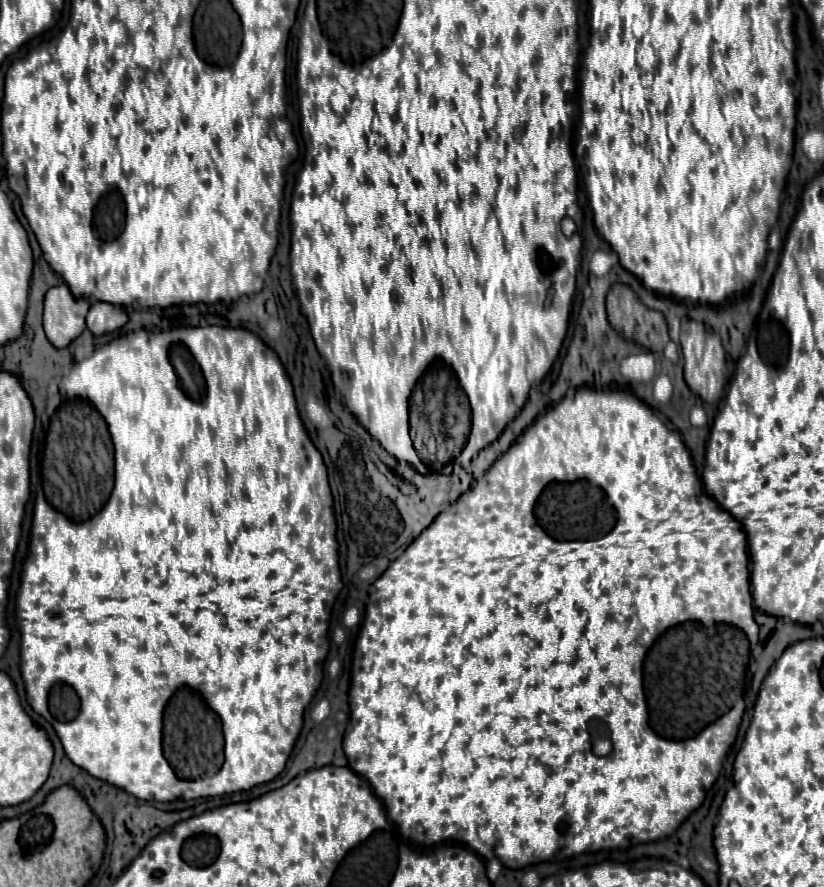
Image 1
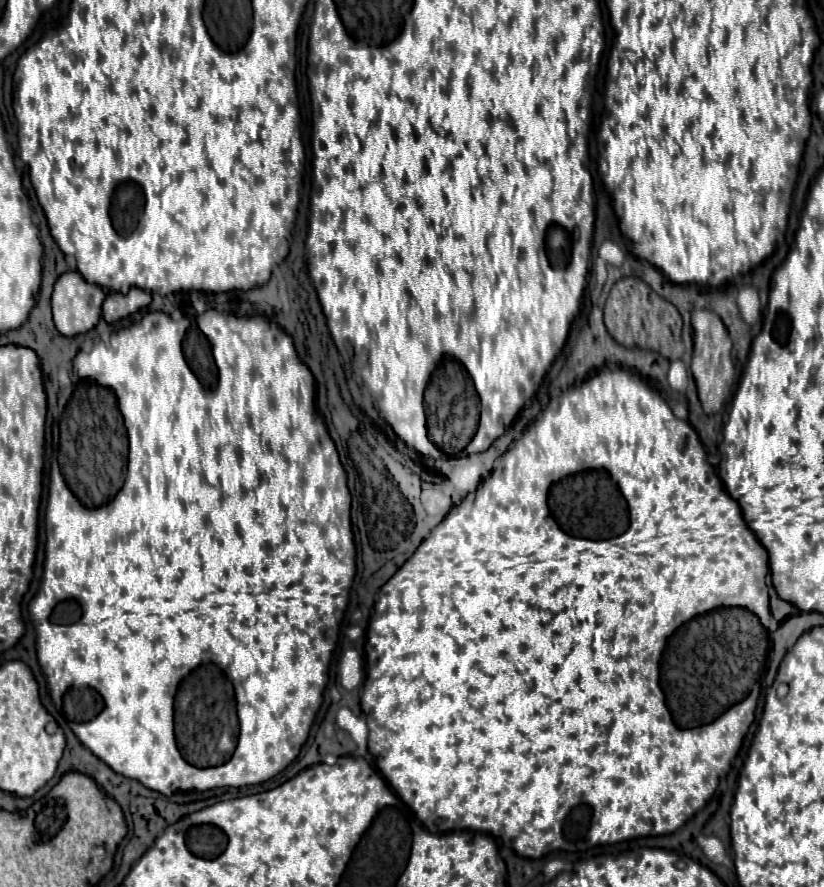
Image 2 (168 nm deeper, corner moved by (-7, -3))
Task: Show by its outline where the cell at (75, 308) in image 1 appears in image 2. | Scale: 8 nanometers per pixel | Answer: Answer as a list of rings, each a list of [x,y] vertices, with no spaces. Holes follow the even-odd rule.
[[[63,273],[53,291],[53,319],[59,333],[73,337],[95,327],[101,317],[103,299],[103,289],[87,283],[81,273]]]

